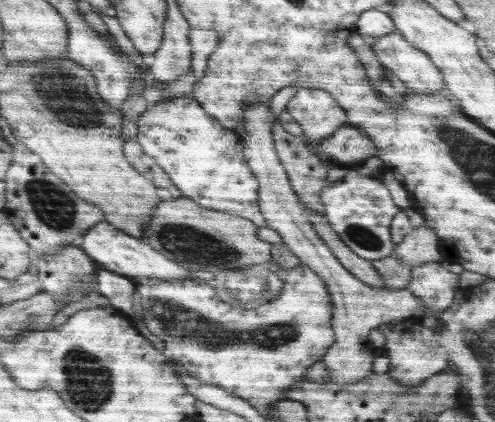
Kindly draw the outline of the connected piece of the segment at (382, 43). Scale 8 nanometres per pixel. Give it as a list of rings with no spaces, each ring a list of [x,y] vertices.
[[[385,34],[371,47],[380,64],[402,80],[409,92],[434,94],[446,90],[440,69],[402,35]]]

